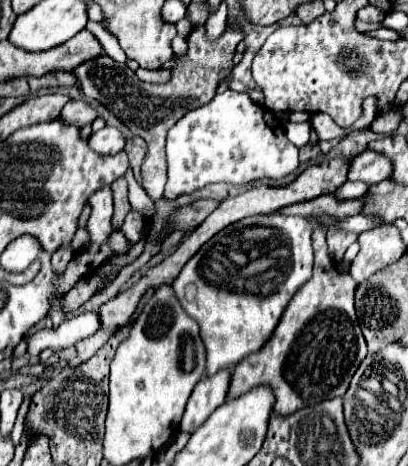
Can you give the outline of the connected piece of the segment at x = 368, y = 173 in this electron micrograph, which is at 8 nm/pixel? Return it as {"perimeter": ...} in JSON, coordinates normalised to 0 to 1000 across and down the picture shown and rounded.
{"perimeter":[[[897,322],[863,339],[853,361],[853,386],[887,386],[902,399],[946,386],[961,373],[961,352],[941,330]]]}

